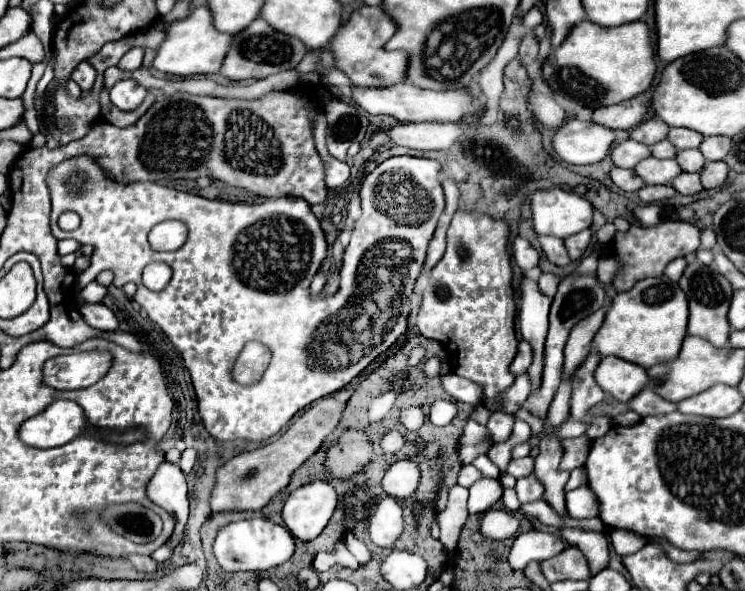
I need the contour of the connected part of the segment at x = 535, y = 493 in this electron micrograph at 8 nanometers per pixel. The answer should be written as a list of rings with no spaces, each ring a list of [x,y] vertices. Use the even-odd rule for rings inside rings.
[[[533,473],[529,477],[517,479],[517,487],[515,489],[517,489],[517,495],[519,495],[521,503],[539,501],[539,499],[543,499],[543,493],[545,493],[545,487],[541,485],[541,481]]]

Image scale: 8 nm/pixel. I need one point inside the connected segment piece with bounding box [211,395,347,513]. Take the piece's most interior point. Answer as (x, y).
(246, 483)

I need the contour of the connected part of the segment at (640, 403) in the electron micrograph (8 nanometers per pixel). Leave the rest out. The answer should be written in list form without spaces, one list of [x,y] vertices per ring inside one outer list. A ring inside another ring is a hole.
[[[643,389],[643,393],[637,393],[637,397],[633,397],[633,401],[629,401],[627,405],[629,405],[629,409],[633,409],[635,413],[639,413],[641,417],[671,413],[671,411],[677,409],[675,403],[669,403],[669,401],[661,399],[661,397],[655,395],[651,389]]]

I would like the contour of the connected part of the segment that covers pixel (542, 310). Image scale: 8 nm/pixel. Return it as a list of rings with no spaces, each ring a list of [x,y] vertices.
[[[523,279],[517,317],[521,325],[521,337],[533,345],[533,365],[529,367],[531,389],[541,385],[541,353],[545,347],[545,329],[549,329],[549,307],[551,299],[539,293],[537,283]]]

